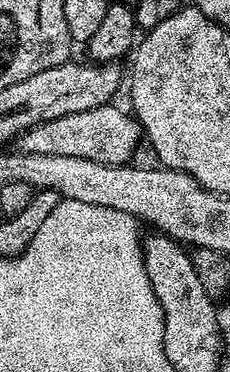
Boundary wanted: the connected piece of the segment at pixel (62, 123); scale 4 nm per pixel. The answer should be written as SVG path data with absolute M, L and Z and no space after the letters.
M115 103L103 104L94 110L82 110L82 114L66 114L66 118L56 118L36 128L31 128L19 137L18 148L21 152L34 154L66 154L66 158L90 158L90 162L103 164L127 164L133 158L132 151L142 144L142 129L127 111L116 108Z

